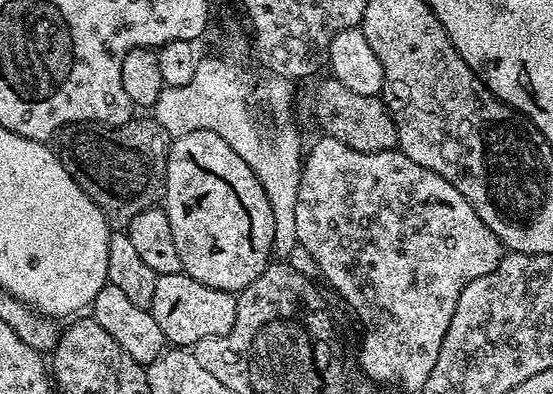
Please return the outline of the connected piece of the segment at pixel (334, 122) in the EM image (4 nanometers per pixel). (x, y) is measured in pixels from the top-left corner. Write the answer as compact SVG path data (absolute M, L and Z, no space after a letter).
M325 78L314 92L314 120L327 136L352 146L352 150L365 152L393 152L398 148L396 126L386 109L381 95L356 94L344 86L344 82Z

